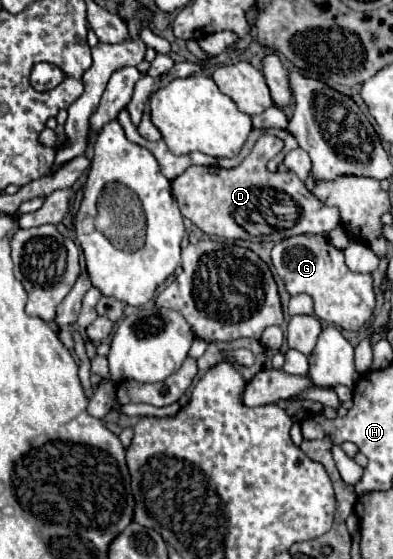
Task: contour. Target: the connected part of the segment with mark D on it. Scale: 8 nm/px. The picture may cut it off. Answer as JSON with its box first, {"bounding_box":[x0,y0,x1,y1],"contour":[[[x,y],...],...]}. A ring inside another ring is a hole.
{"bounding_box":[171,135,341,241],"contour":[[[263,135],[245,161],[235,169],[221,167],[189,167],[171,181],[173,195],[181,215],[191,219],[201,231],[221,239],[273,241],[307,233],[329,233],[341,225],[339,209],[321,203],[295,173],[269,173],[267,161],[283,149],[283,141],[273,135]]]}

